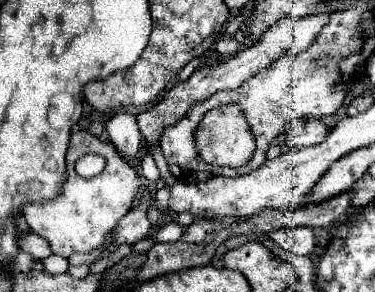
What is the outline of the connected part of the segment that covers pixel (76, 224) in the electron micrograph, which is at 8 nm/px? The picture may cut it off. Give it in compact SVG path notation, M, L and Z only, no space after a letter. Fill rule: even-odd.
M75 131L71 135L67 151L67 167L69 167L67 183L59 199L29 203L23 207L23 215L31 231L45 237L51 243L53 253L63 257L69 257L75 251L87 253L99 247L103 243L105 233L109 233L117 225L117 221L131 209L131 203L141 185L137 171L123 161L123 157L111 147L111 143L103 143L87 131ZM87 153L97 153L107 159L107 169L91 179L79 177L75 173L75 161Z

